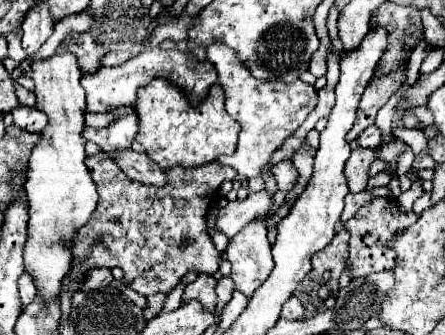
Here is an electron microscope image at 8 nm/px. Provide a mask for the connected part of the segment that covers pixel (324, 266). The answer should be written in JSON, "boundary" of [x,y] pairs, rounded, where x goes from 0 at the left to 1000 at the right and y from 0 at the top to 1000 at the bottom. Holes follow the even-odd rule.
{"boundary":[[[769,687],[764,699],[751,704],[751,716],[728,740],[719,758],[701,764],[701,812],[697,830],[710,848],[737,848],[742,884],[755,890],[760,878],[760,830],[769,806],[778,800],[778,770],[782,770],[782,693]],[[728,812],[742,812],[742,836],[733,842],[724,824]]]}

